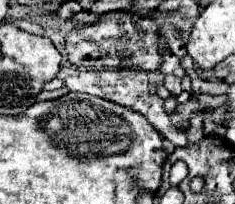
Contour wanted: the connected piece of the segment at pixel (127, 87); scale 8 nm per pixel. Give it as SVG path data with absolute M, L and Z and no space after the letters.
M61 66L59 74L57 74L59 80L65 82L65 86L71 90L71 92L85 92L85 94L93 94L93 96L99 96L99 98L105 98L105 100L113 100L121 106L127 106L127 108L133 108L135 112L141 112L149 124L159 130L171 144L175 146L185 146L187 144L187 138L185 138L185 132L175 128L171 122L169 122L169 116L167 112L163 110L163 100L161 96L157 94L151 94L149 90L149 80L147 80L147 72L145 70L79 70L75 66Z

